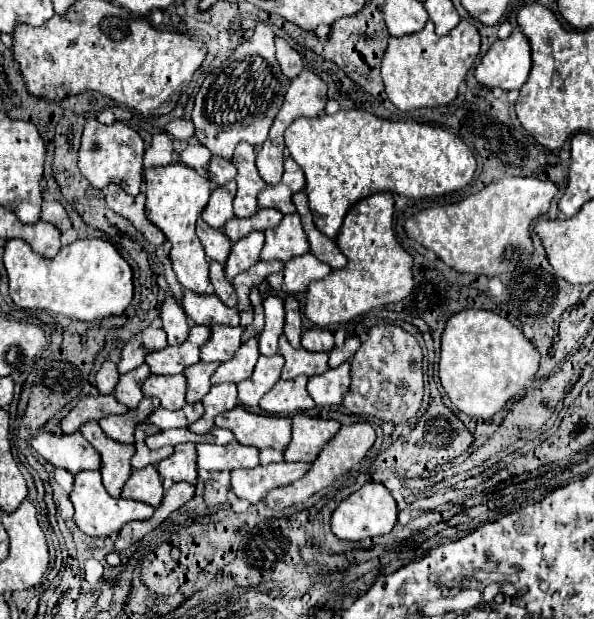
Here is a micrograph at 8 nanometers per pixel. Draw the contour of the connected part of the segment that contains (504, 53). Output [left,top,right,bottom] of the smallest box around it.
[474,31,532,91]

